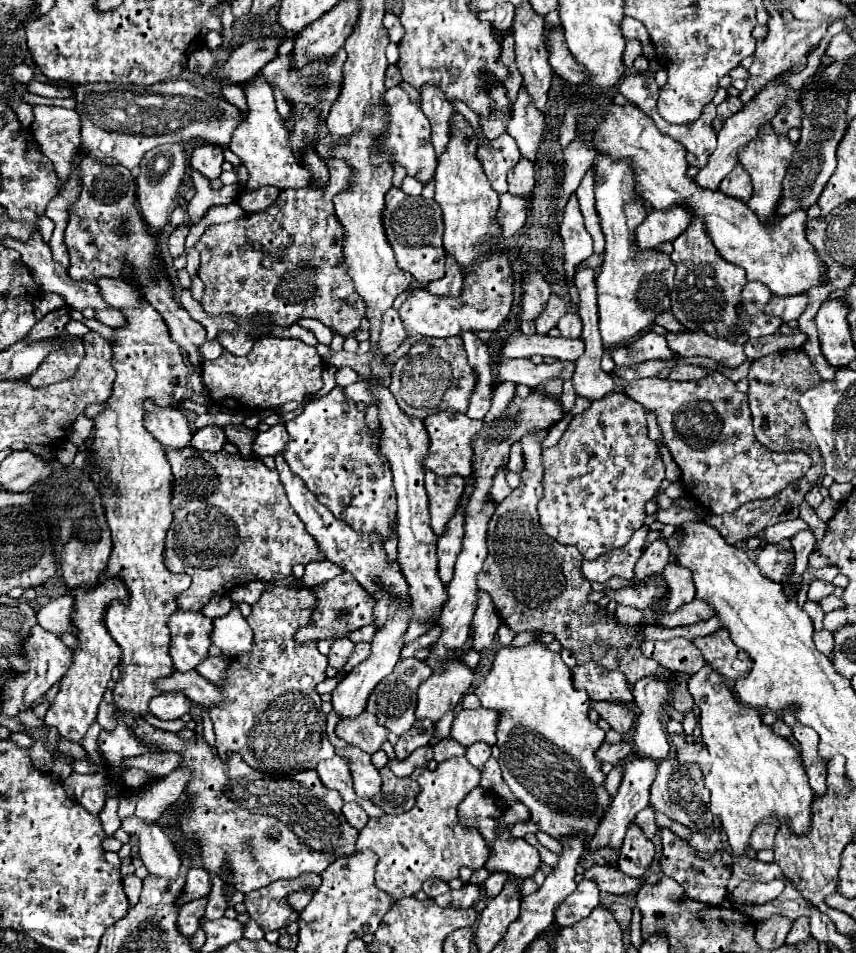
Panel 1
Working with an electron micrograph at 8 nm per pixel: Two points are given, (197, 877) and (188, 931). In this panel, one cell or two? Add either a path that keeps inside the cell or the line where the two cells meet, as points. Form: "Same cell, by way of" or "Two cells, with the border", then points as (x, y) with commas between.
Two cells, with the border (180, 907), (183, 907), (184, 904), (192, 903), (194, 900), (204, 899), (205, 897), (208, 897)

